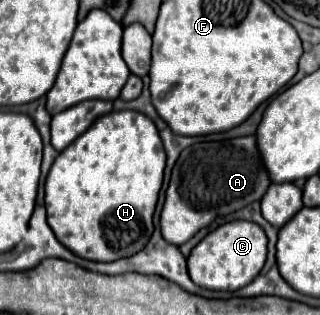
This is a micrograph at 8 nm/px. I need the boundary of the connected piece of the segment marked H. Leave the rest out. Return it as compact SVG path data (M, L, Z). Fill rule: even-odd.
M112 111L104 117L100 117L86 133L82 133L72 145L68 145L64 151L60 151L60 155L54 161L54 167L50 169L48 177L46 177L46 213L48 213L48 225L52 227L56 239L70 249L74 255L82 257L82 259L90 259L90 261L118 261L124 257L132 257L138 251L142 251L148 243L148 239L152 237L154 231L154 223L152 223L152 215L158 203L158 193L162 187L162 177L164 177L164 165L166 165L166 153L158 135L156 125L144 117L138 111Z

